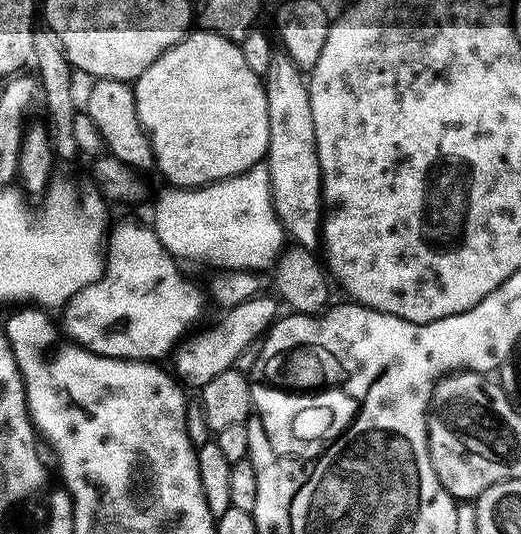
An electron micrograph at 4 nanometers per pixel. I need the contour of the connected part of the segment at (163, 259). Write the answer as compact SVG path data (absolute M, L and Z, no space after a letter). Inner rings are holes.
M120 223L113 231L109 230L106 235L106 258L104 261L104 275L98 281L94 281L90 285L86 285L86 289L79 291L73 299L68 300L62 308L64 314L64 327L62 323L62 331L69 335L71 342L77 347L83 347L85 351L93 351L95 355L105 355L111 359L142 359L145 361L163 360L163 355L175 346L174 335L180 332L184 327L188 327L195 321L196 316L200 313L200 291L191 283L190 280L184 279L184 275L180 272L181 264L167 251L162 245L162 241L158 241L155 231L151 226L140 223Z

